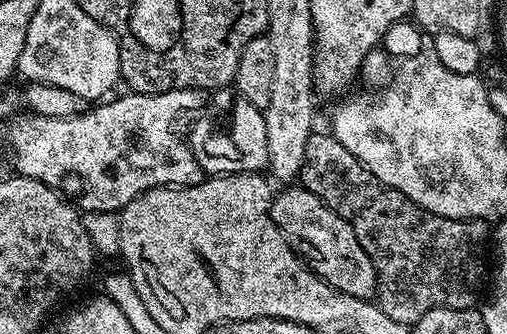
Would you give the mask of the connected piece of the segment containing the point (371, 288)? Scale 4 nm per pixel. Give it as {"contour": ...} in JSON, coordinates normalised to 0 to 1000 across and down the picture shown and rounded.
{"contour":[[[592,560],[556,566],[562,569],[540,587],[538,617],[531,623],[531,641],[586,766],[653,859],[661,859],[694,889],[736,901],[744,883],[740,799],[732,787],[732,775],[724,775],[724,751],[716,751],[716,740],[708,740],[708,716],[700,716],[700,692],[692,692],[688,671],[669,644],[661,644],[661,632],[653,632],[653,620],[645,620],[627,590],[613,584],[613,572]]]}

